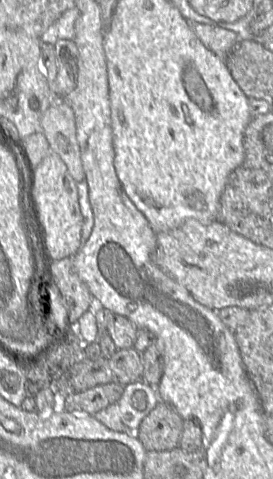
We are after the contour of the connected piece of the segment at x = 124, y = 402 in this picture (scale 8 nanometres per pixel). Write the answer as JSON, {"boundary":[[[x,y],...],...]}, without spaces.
{"boundary":[[[143,379],[125,385],[117,402],[122,423],[134,432],[160,401],[158,386],[151,386]]]}

